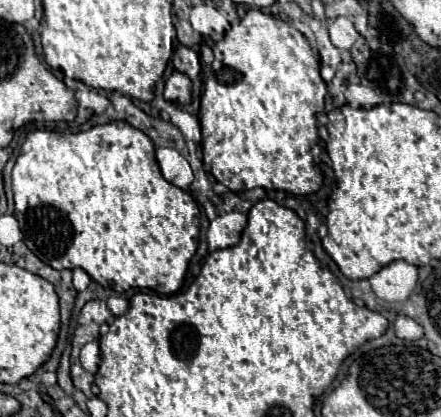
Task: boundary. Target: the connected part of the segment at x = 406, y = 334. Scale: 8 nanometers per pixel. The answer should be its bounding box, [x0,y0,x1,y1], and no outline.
[395,315,423,341]

